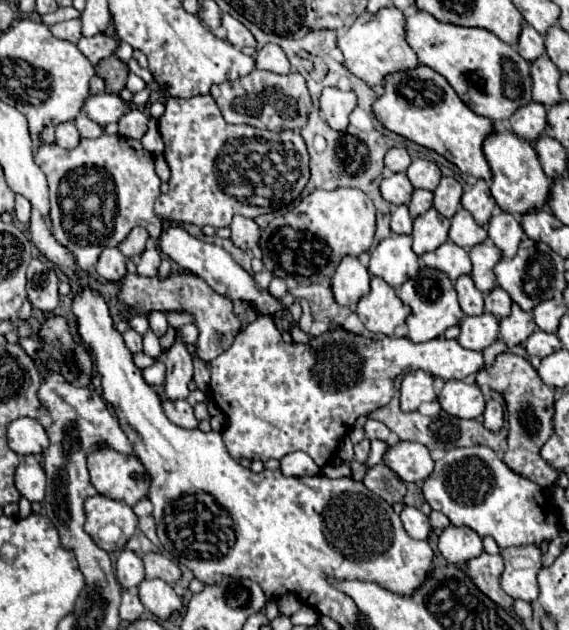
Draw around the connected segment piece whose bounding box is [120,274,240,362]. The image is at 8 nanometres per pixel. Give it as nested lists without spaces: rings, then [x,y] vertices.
[[[126,274],[124,284],[120,290],[120,300],[124,306],[136,312],[172,312],[172,310],[184,310],[196,316],[196,324],[200,330],[198,336],[198,358],[210,362],[216,356],[220,356],[228,346],[234,342],[236,334],[240,332],[240,320],[236,318],[232,310],[232,302],[228,298],[216,294],[202,278],[194,274],[176,274],[168,278],[144,278],[138,274]]]

